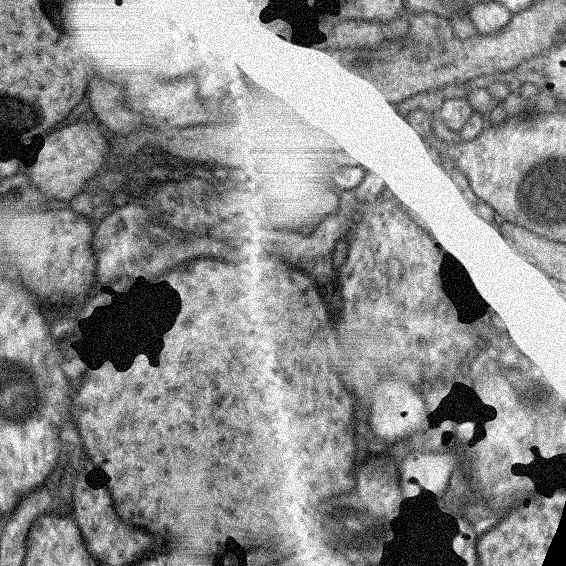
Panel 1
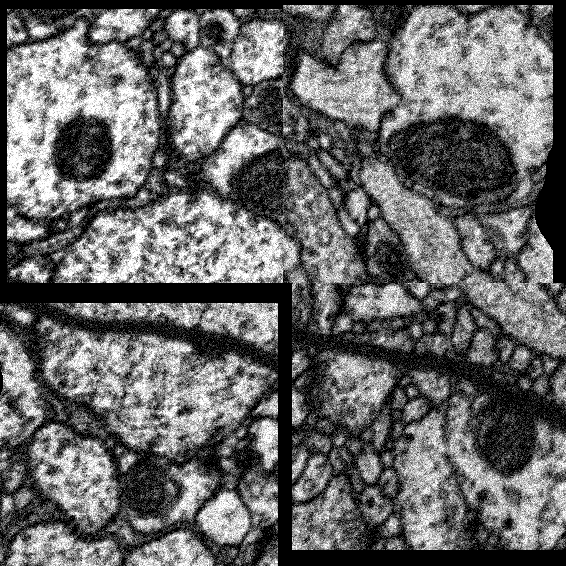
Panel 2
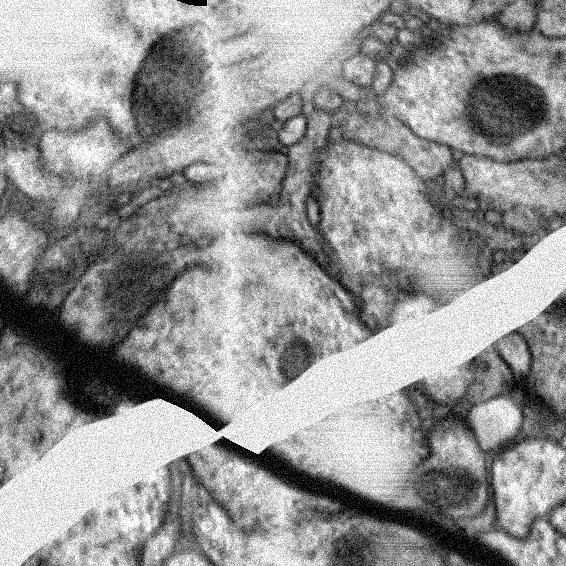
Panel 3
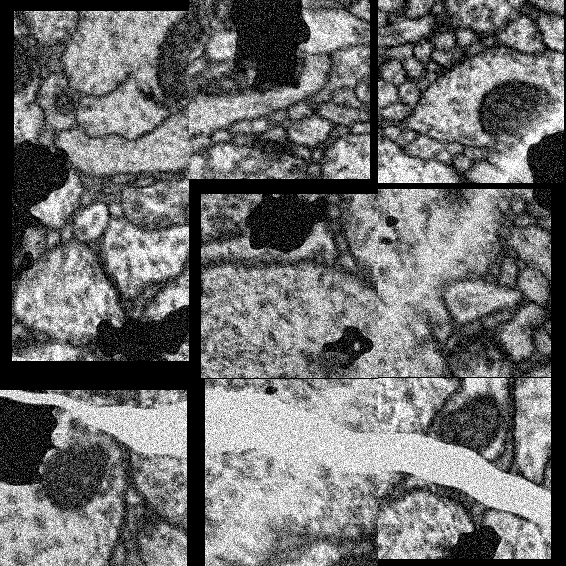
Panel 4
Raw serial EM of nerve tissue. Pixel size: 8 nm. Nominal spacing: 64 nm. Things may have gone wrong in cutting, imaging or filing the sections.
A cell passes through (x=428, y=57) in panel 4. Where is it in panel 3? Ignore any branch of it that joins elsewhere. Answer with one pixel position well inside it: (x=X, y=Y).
(x=387, y=34)

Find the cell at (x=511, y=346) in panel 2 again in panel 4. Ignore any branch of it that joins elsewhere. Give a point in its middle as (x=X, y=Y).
(x=415, y=69)

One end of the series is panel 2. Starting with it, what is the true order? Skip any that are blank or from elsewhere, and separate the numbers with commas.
2, 3, 1, 4

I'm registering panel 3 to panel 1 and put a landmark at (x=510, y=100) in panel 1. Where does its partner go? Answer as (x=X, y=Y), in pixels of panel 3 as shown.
(x=403, y=37)

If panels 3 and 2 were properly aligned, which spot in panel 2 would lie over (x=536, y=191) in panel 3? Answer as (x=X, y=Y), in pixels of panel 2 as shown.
(x=424, y=496)

